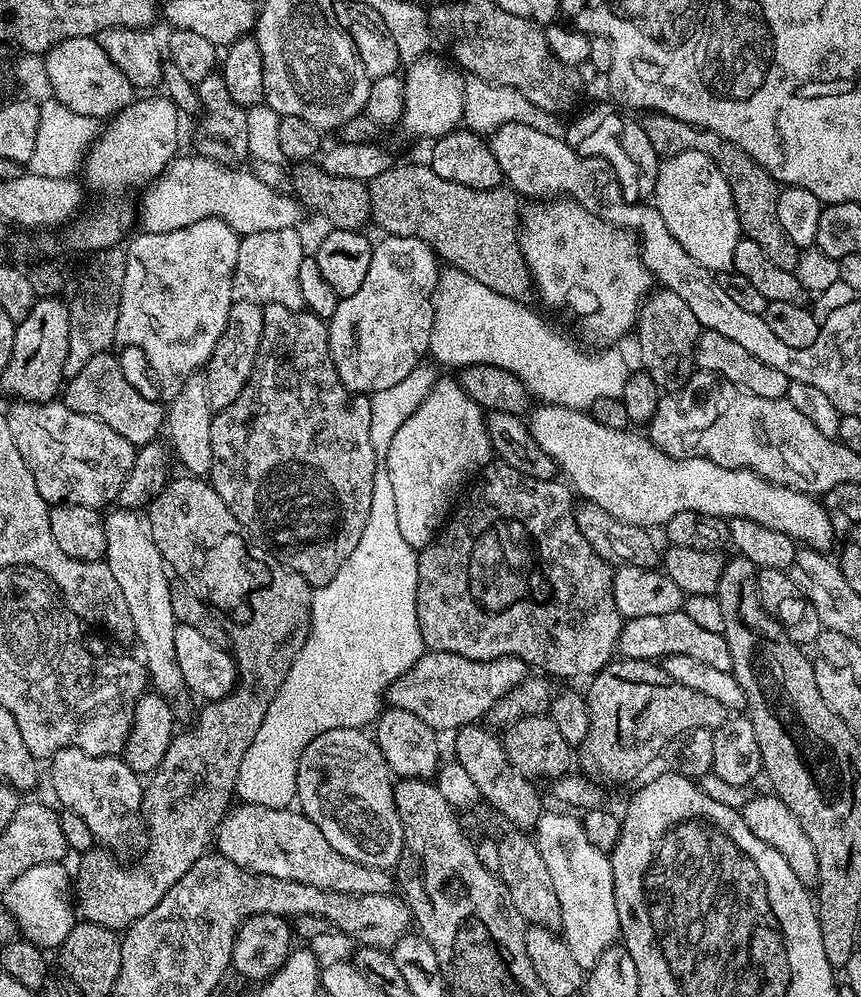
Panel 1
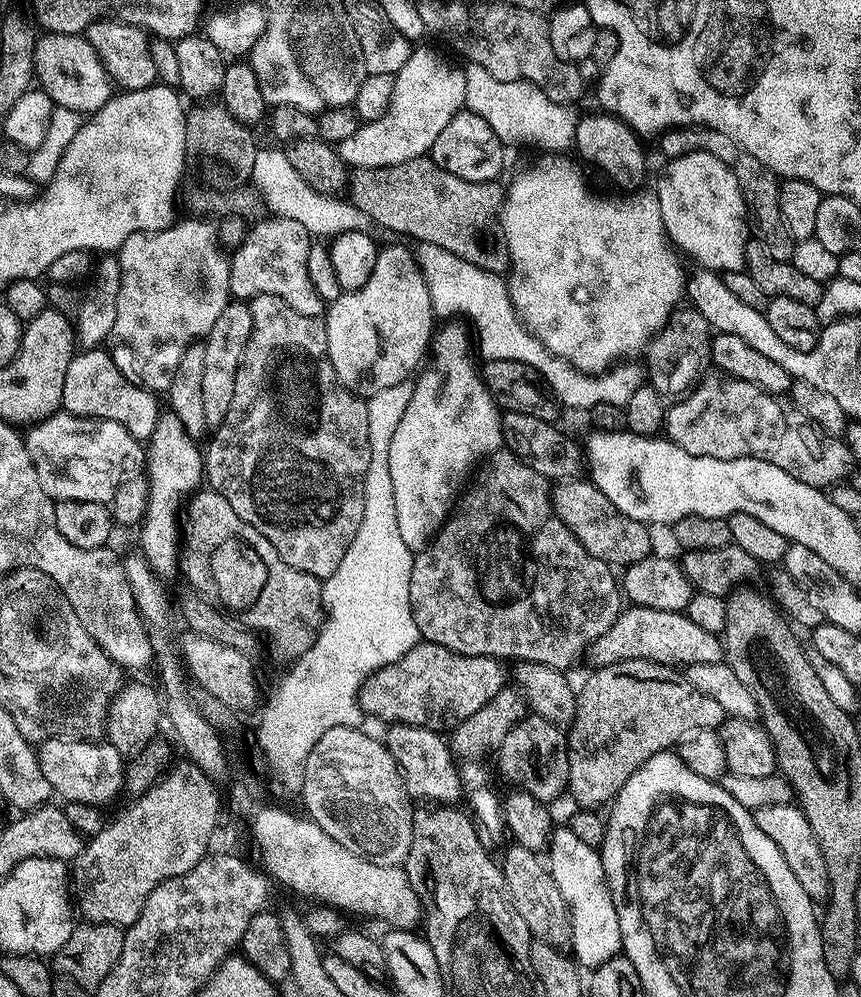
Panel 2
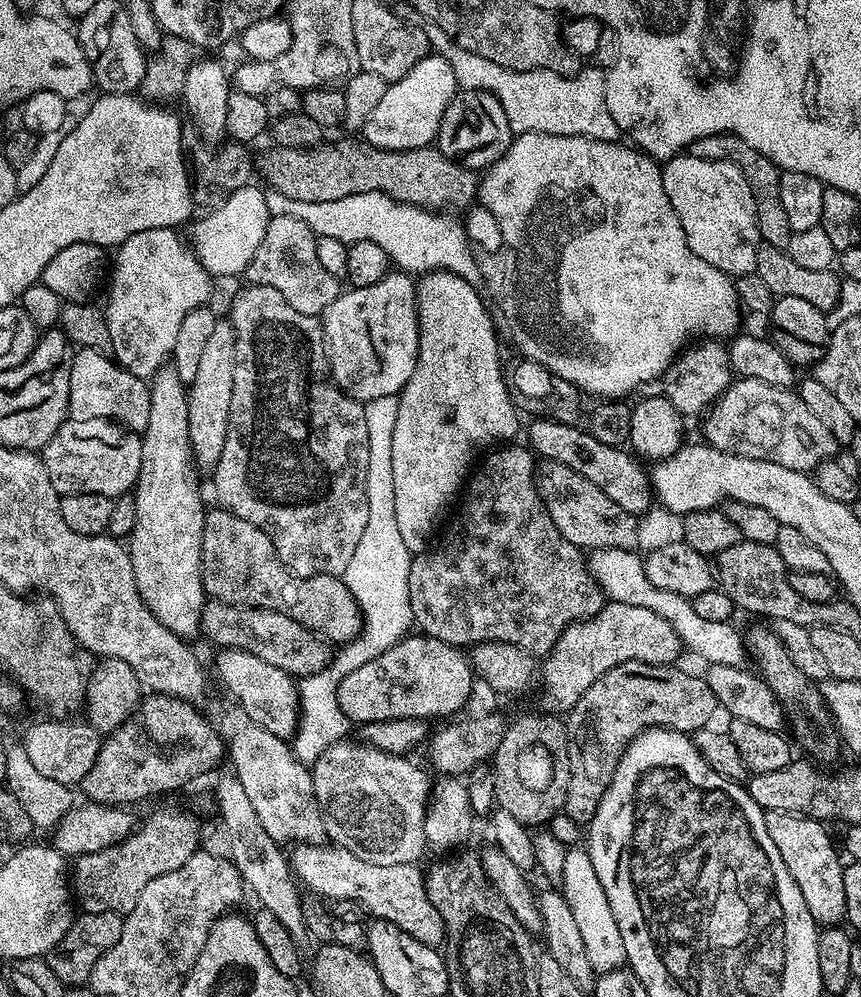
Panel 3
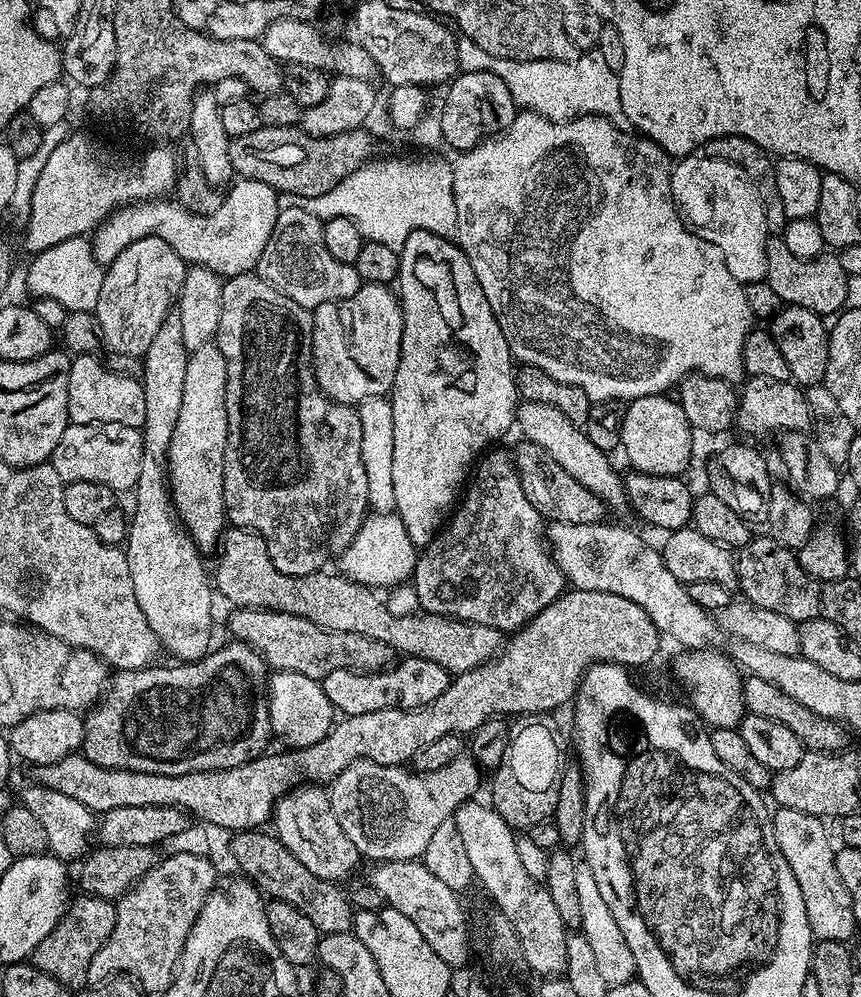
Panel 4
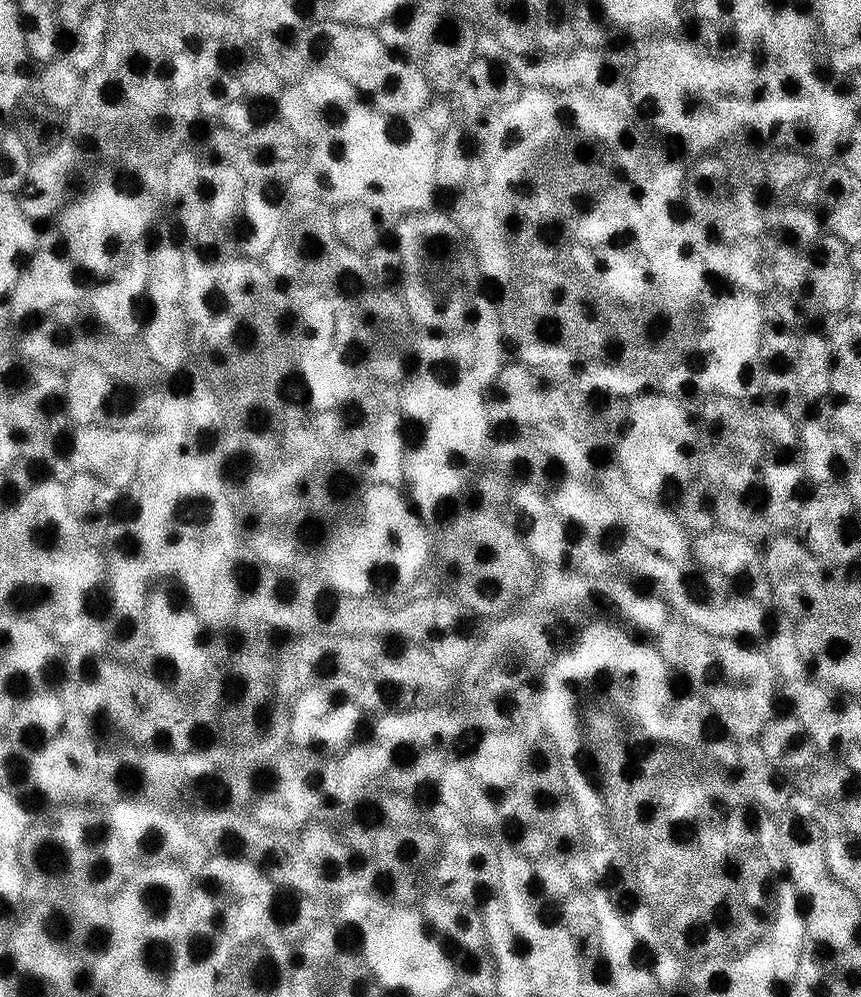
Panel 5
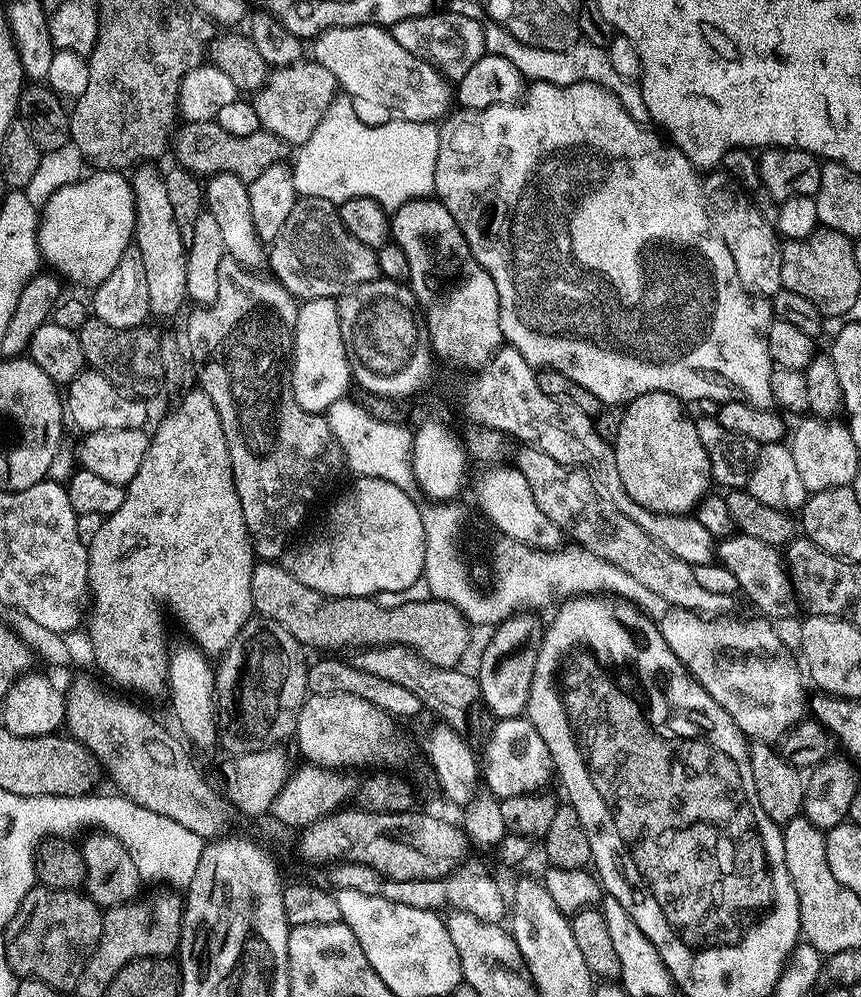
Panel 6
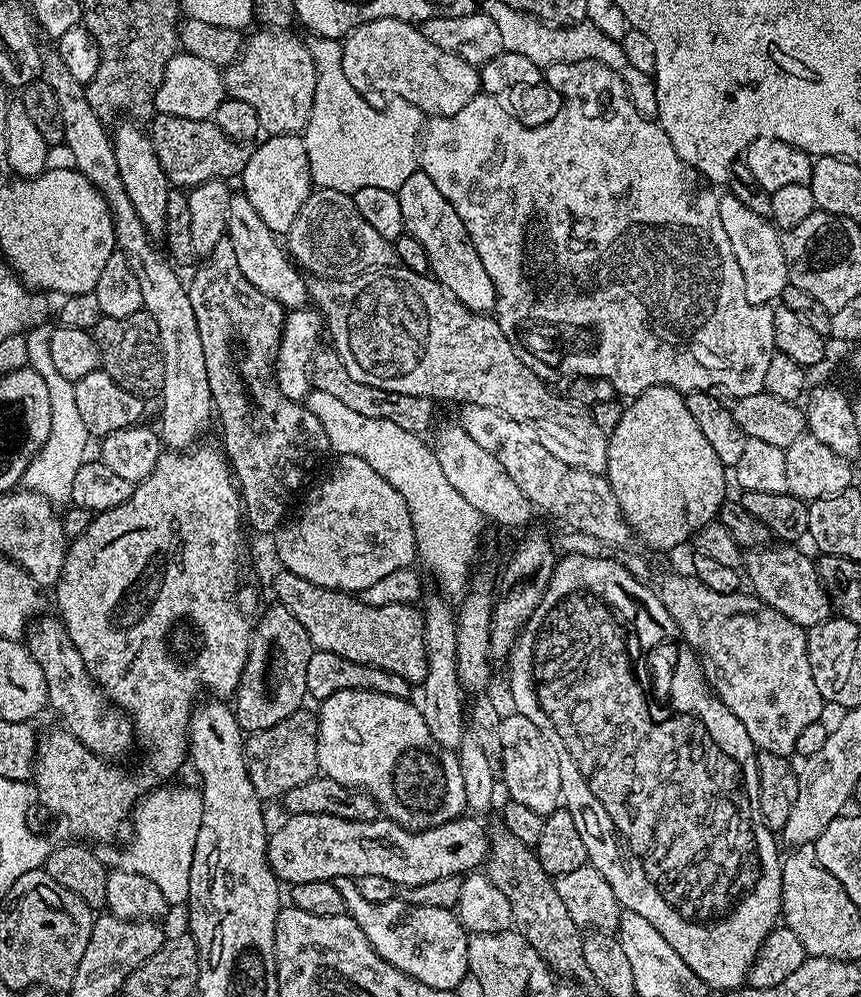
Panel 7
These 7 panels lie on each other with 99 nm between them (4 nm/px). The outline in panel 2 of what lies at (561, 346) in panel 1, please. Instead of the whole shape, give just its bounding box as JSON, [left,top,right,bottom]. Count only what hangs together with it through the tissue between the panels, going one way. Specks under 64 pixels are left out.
[414,243,646,410]

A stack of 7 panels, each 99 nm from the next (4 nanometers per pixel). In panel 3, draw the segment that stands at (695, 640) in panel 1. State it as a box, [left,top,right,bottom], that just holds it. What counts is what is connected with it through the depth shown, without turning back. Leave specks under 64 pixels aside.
[542,603,682,714]

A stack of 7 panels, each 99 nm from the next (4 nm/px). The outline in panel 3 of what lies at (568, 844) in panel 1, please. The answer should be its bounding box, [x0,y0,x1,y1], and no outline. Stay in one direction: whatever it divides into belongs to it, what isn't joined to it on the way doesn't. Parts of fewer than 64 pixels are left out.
[558,847,628,974]

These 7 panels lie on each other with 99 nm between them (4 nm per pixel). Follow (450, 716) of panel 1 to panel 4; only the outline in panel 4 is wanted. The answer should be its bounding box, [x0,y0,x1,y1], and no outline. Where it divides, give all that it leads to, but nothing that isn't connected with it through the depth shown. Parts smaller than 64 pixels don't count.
[323,656,449,716]

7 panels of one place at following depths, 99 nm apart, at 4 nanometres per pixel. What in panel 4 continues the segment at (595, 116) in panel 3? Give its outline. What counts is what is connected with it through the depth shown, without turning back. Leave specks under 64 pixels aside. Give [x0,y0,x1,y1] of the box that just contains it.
[456,35,625,124]

